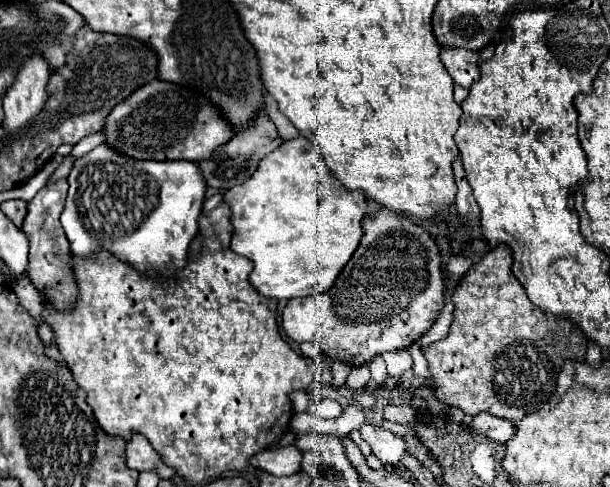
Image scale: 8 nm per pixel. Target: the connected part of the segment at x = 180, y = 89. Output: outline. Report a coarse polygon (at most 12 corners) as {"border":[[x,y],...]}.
{"border":[[134,90],[100,132],[118,154],[208,160],[234,136],[196,90]]}

